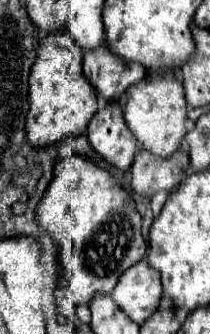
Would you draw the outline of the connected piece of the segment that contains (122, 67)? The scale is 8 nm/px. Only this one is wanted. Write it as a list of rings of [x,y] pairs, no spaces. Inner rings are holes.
[[[105,44],[97,46],[97,50],[85,52],[83,72],[85,72],[87,80],[93,84],[93,88],[97,90],[97,96],[101,102],[121,100],[121,96],[125,94],[125,90],[129,86],[133,86],[145,78],[145,66],[137,66],[137,62],[121,62],[121,58],[113,58],[113,54],[109,54],[109,46],[105,46]]]

